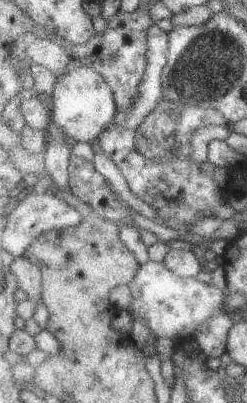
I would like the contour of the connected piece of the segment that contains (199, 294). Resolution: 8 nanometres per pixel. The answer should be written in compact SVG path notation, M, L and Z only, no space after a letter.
M155 260L141 265L141 270L130 287L135 296L135 303L128 309L131 314L146 319L156 338L170 337L175 344L180 337L197 336L200 326L224 307L228 299L228 290L200 282L196 277L184 278L174 272L166 262L157 263Z

